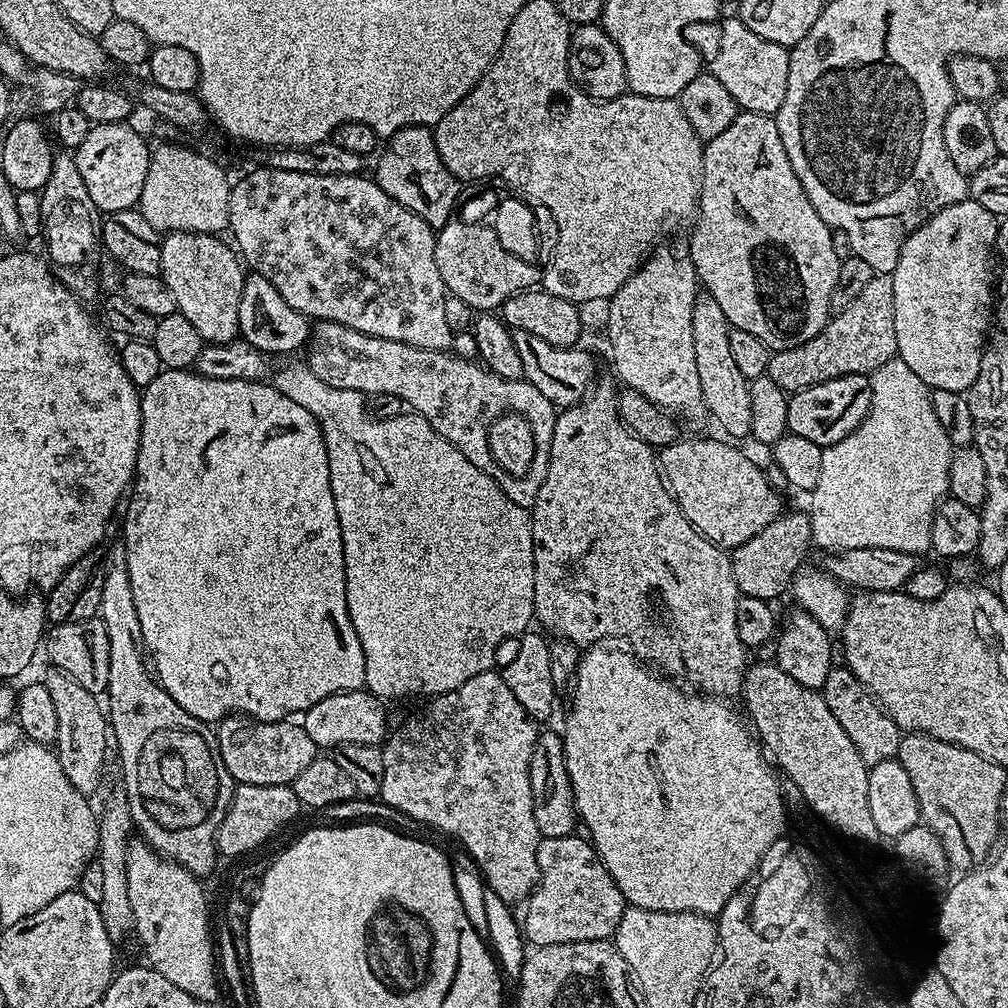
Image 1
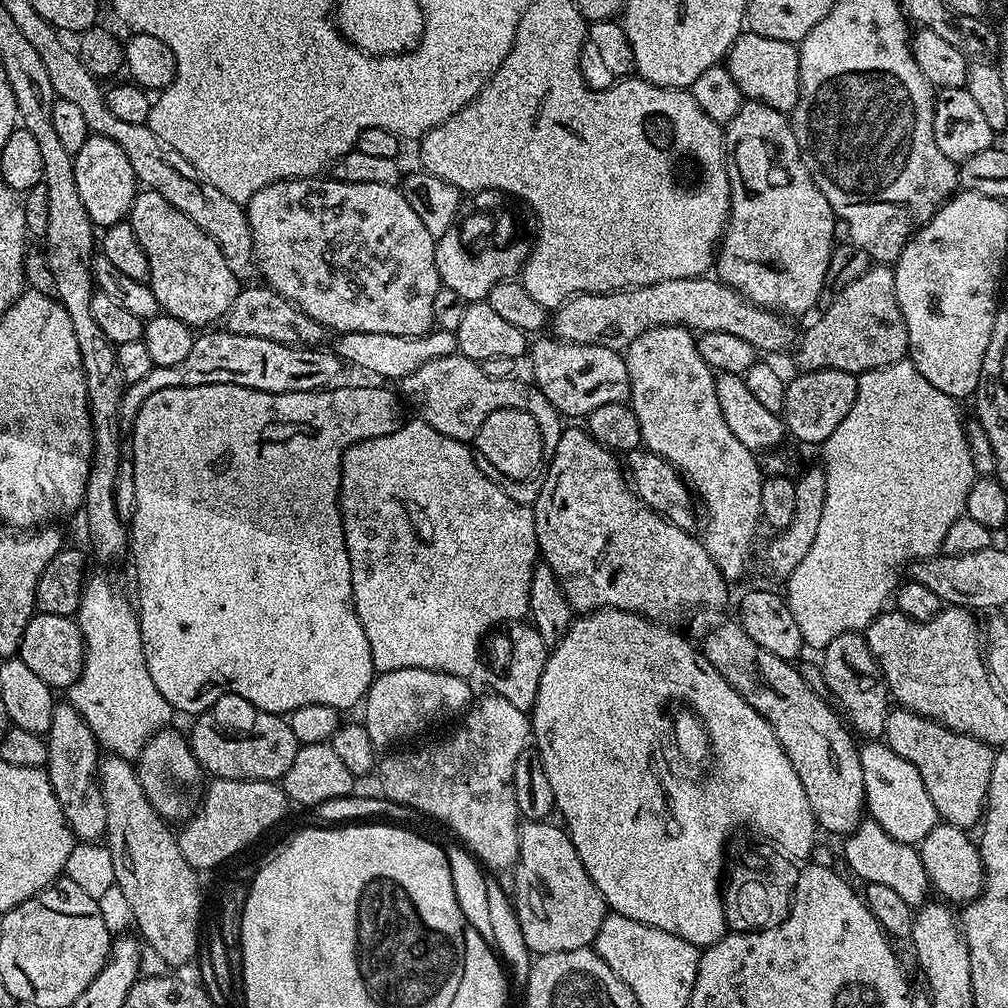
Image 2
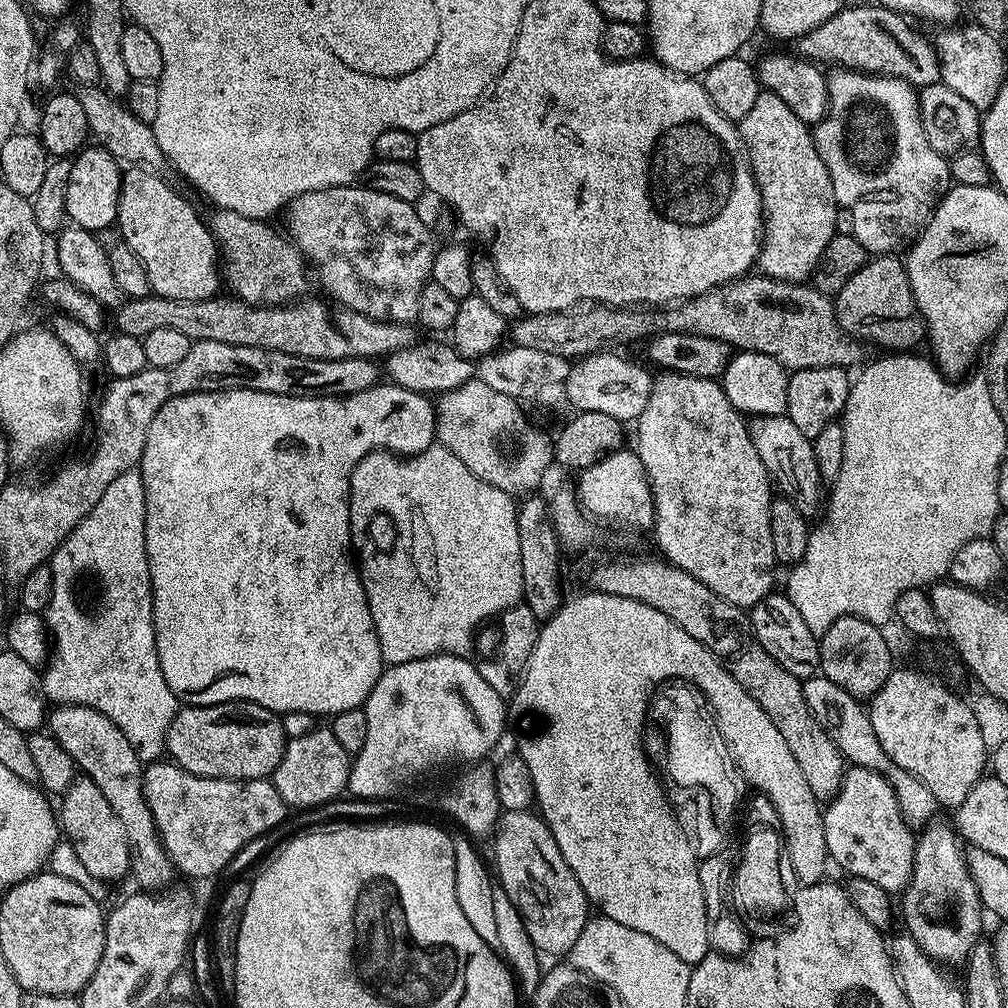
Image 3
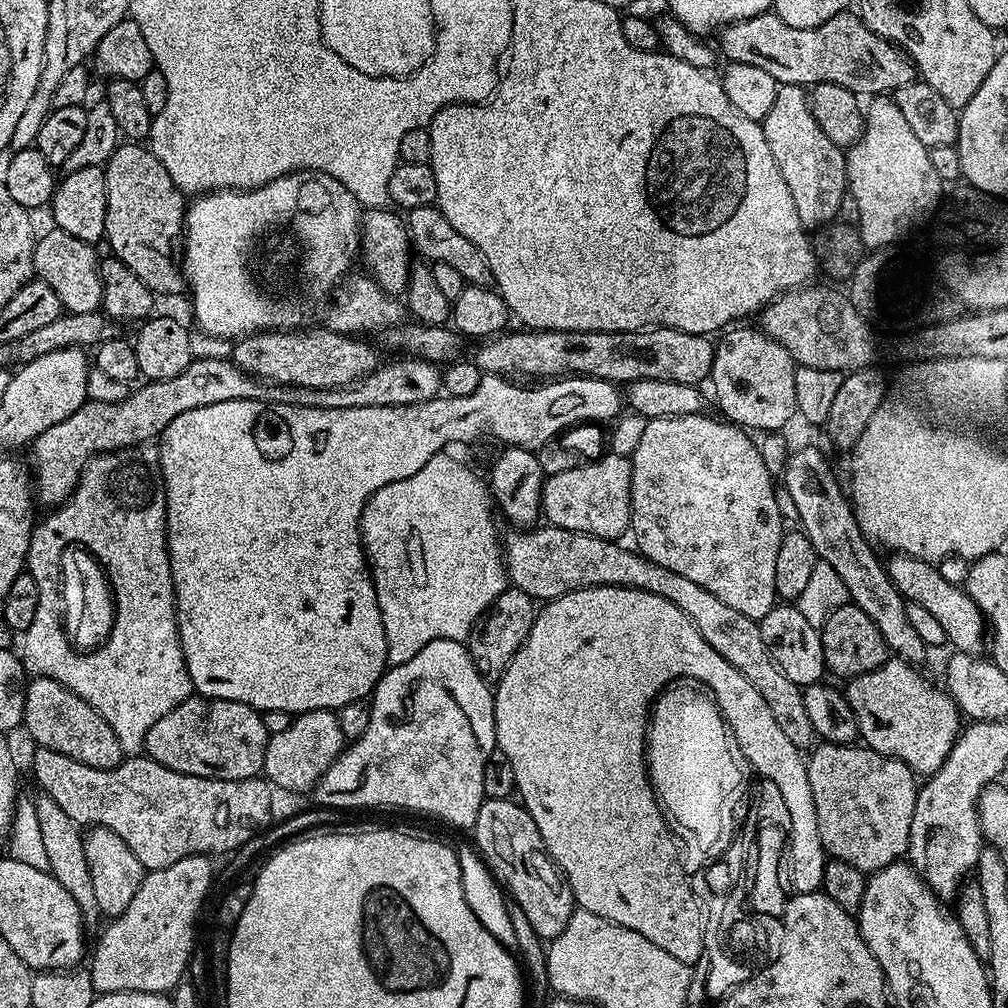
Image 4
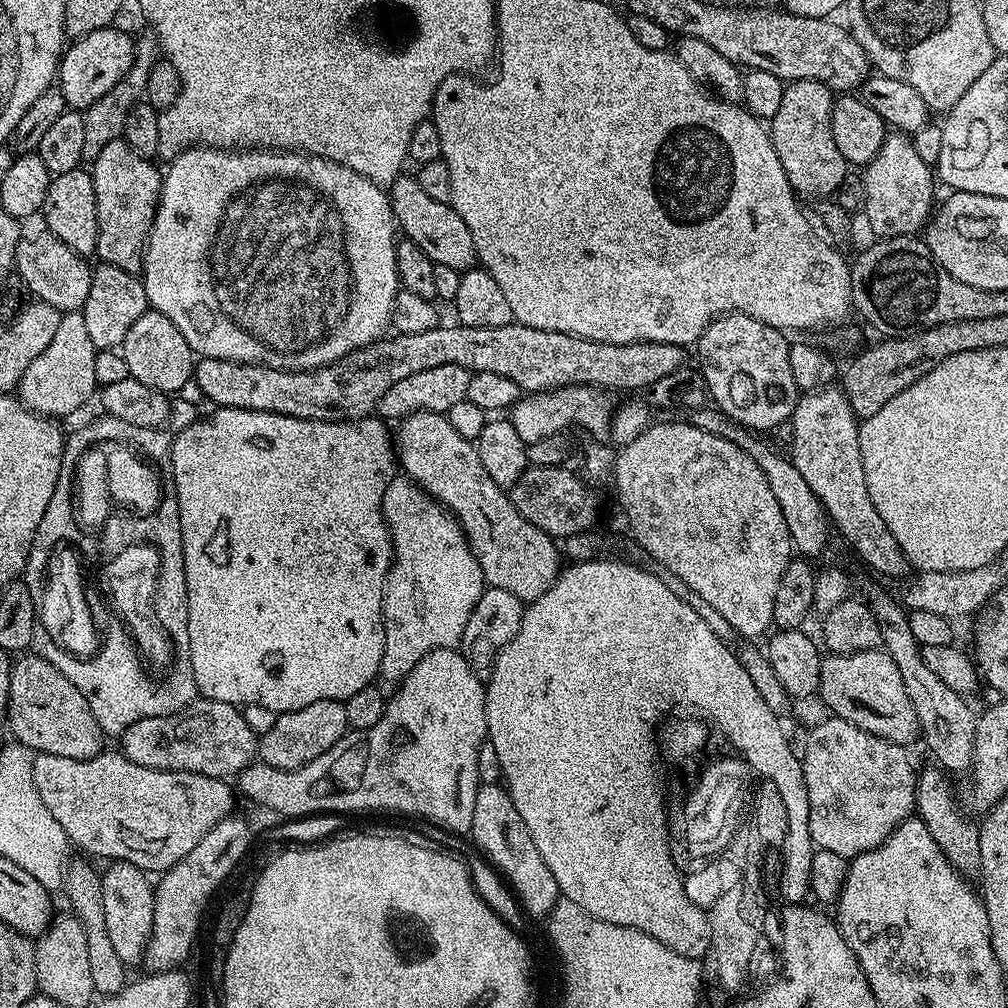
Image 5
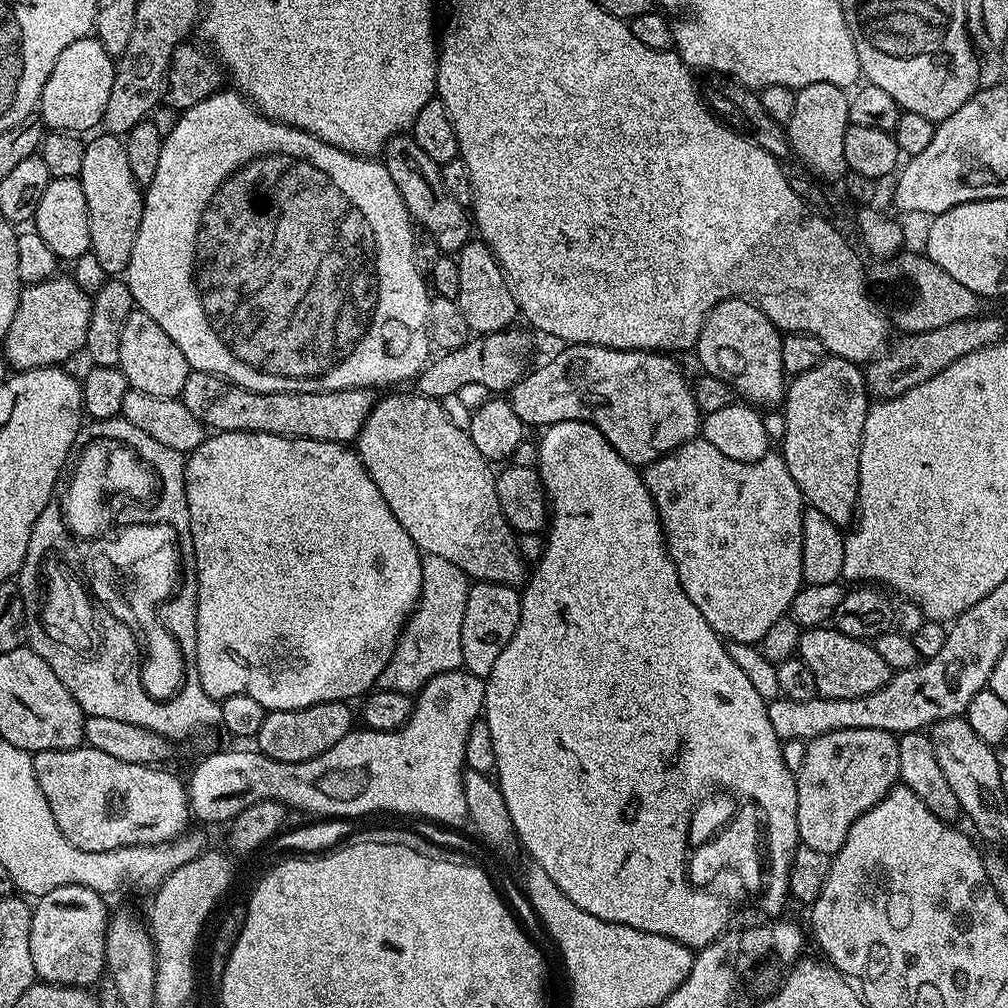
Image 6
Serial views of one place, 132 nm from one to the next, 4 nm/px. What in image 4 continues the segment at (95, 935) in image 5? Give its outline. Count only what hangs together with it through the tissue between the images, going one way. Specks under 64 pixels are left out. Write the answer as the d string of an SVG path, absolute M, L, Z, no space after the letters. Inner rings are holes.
M43 794L37 795L34 803L36 805L36 817L38 826L42 833L42 843L46 845L46 858L48 859L48 871L52 877L78 902L80 912L84 915L85 925L92 926L96 919L101 919L102 913L98 906L98 898L94 898L94 886L90 882L90 866L86 866L86 850L84 849L84 832L81 825L76 824L54 802L54 798ZM38 797L38 798L37 798Z

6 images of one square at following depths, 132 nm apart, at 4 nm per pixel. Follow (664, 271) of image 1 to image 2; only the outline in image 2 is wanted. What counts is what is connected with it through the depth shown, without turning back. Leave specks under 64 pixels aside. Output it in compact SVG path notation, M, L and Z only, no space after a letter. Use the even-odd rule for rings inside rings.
M665 326L646 330L623 353L626 370L630 374L632 394L630 407L638 418L640 439L649 452L666 458L684 478L685 484L692 489L699 507L702 509L702 528L704 524L704 549L718 566L724 579L735 582L748 568L752 556L752 543L756 540L756 527L761 527L762 482L765 473L760 467L757 453L751 452L726 426L722 410L718 407L716 376L698 354L697 337L683 326Z

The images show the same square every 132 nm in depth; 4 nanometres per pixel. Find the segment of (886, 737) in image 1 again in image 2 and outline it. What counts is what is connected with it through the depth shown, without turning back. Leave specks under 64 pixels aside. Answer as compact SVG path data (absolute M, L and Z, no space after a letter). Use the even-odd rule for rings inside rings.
M859 632L838 634L838 638L830 642L830 646L823 648L822 656L824 660L820 664L820 675L823 687L828 687L827 695L838 705L851 731L857 737L862 736L860 738L867 738L869 741L880 740L888 721L890 693L888 683L881 676L874 654L869 650L863 635Z

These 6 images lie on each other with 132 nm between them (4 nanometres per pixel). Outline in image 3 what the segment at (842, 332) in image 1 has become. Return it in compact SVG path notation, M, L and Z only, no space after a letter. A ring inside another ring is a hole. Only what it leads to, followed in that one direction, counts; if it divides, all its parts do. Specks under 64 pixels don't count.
M880 254L869 259L868 263L863 264L858 270L858 274L854 274L854 278L850 278L850 282L846 282L846 286L842 286L842 290L836 293L834 303L840 327L849 336L861 342L867 342L869 345L870 343L877 344L878 347L884 348L880 350L910 350L913 349L910 347L918 343L920 339L922 341L925 339L924 315L918 310L914 290L910 290L908 269L899 255Z

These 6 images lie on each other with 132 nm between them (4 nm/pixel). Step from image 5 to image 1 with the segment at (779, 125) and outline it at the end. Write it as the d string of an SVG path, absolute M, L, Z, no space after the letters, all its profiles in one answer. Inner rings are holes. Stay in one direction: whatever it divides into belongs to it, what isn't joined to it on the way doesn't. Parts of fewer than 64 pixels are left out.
M741 111L718 134L718 138L707 141L704 144L704 177L702 178L702 190L700 191L700 203L698 215L695 217L696 229L692 232L692 241L686 244L688 253L692 255L696 279L706 287L707 295L722 306L722 314L726 314L729 325L738 330L746 330L746 334L754 334L762 338L762 342L772 352L790 350L794 346L802 346L802 342L810 342L823 330L830 319L832 312L832 291L834 282L838 282L838 270L842 259L841 253L836 253L836 244L832 241L833 229L828 227L822 218L818 218L818 210L810 206L810 198L806 198L806 190L802 190L802 182L798 182L798 174L794 174L794 166L790 166L790 158L786 156L786 146L782 146L782 134L778 134L778 126L775 119L770 116L763 116L757 112Z

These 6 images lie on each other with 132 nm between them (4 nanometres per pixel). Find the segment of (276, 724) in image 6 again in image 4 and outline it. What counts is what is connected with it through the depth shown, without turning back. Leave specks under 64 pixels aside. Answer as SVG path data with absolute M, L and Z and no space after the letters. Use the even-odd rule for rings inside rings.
M310 710L293 715L286 730L269 735L263 775L269 785L280 787L284 792L311 793L345 747L340 717L335 711Z

